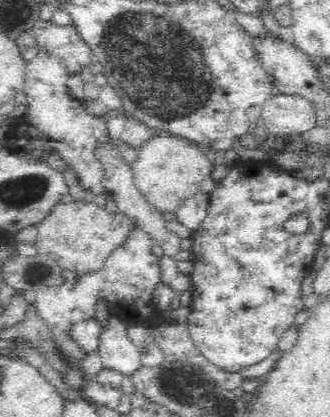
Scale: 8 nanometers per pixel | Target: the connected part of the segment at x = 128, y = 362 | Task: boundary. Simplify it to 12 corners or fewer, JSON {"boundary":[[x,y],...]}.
{"boundary":[[109,317],[98,354],[105,369],[131,378],[140,352],[126,325]]}

